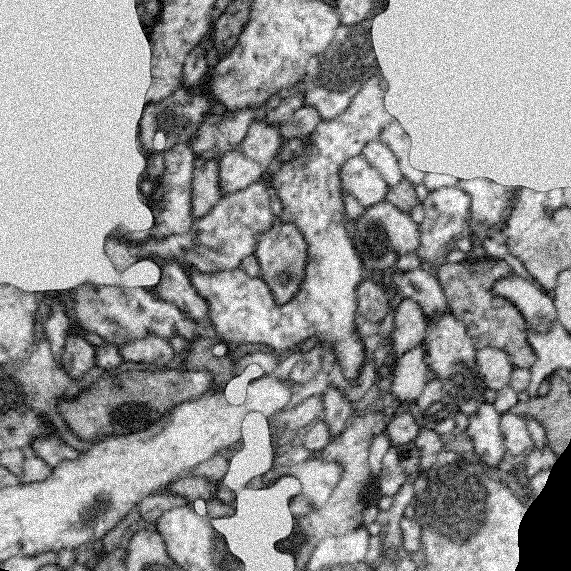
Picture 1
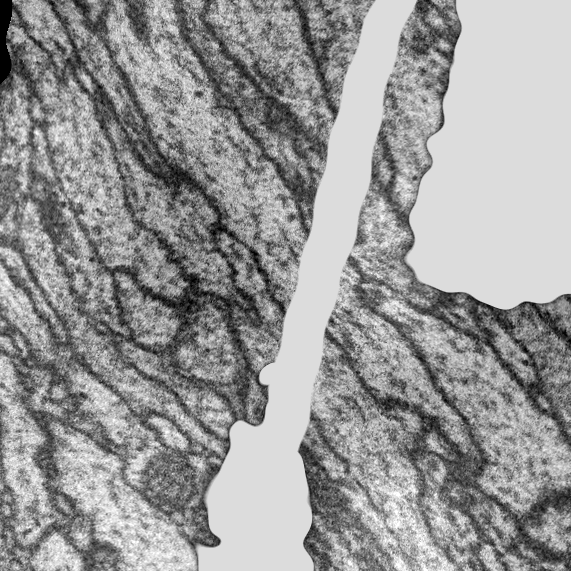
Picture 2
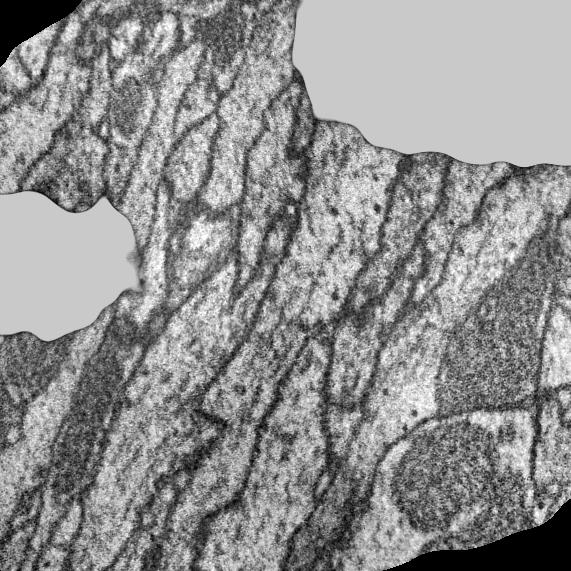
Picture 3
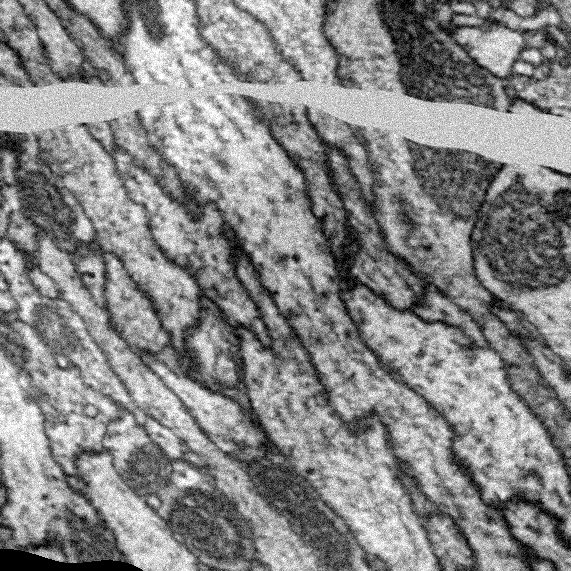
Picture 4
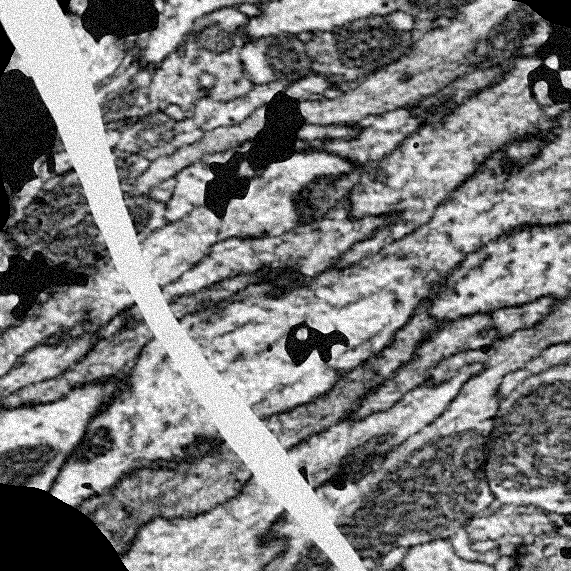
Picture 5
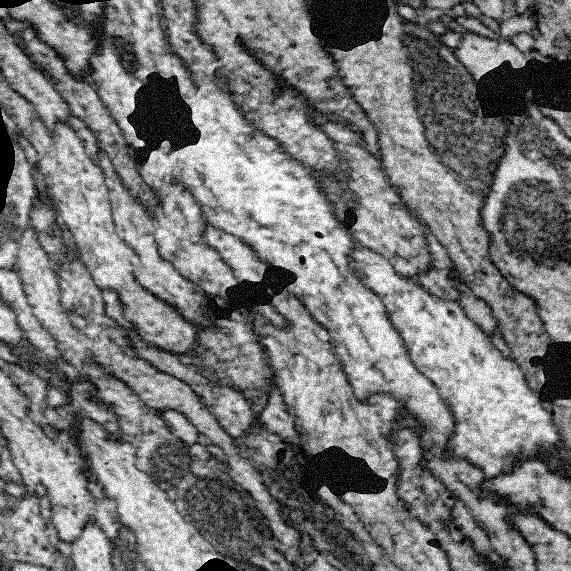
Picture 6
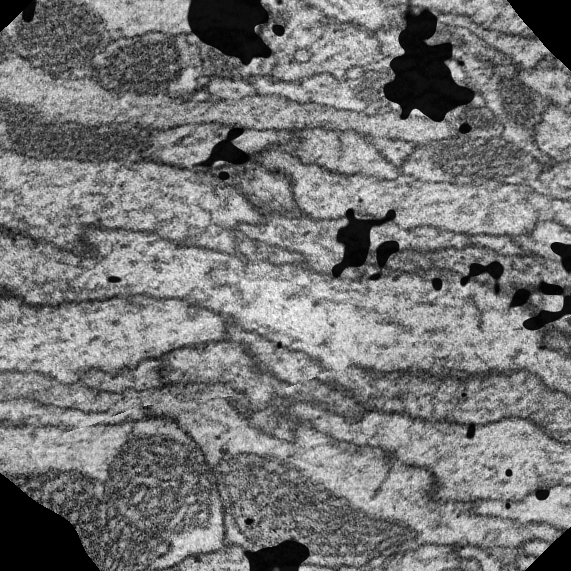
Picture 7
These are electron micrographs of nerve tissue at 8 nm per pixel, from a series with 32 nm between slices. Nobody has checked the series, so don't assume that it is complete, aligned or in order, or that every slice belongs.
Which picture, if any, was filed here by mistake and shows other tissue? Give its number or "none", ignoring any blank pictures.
1

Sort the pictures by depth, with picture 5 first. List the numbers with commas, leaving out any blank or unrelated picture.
5, 7, 4, 3, 6, 2

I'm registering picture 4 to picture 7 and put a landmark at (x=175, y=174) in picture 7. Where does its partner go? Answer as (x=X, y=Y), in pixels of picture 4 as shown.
(x=271, y=425)

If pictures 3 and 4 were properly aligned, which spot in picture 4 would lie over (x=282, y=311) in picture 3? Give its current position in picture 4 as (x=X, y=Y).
(x=303, y=306)

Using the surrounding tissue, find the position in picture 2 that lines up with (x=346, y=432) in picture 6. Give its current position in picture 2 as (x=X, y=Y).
(x=369, y=439)

